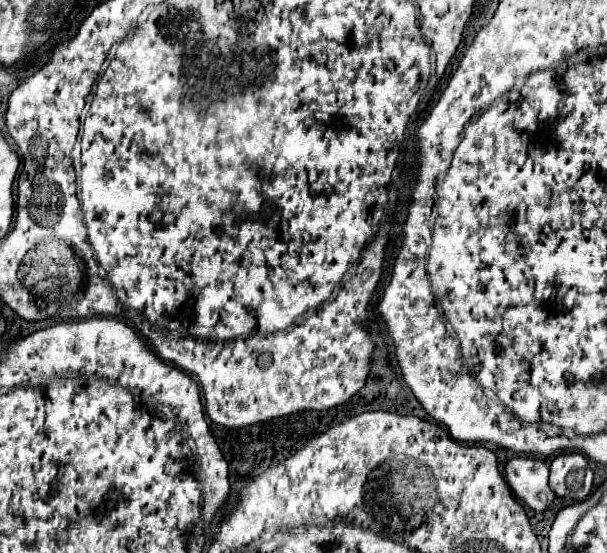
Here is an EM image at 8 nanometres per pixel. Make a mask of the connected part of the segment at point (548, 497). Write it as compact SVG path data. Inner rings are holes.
M515 457L505 467L507 483L515 491L515 495L527 503L533 511L541 513L545 511L553 499L555 493L551 491L547 477L549 477L549 465L543 459L531 459L531 457Z

